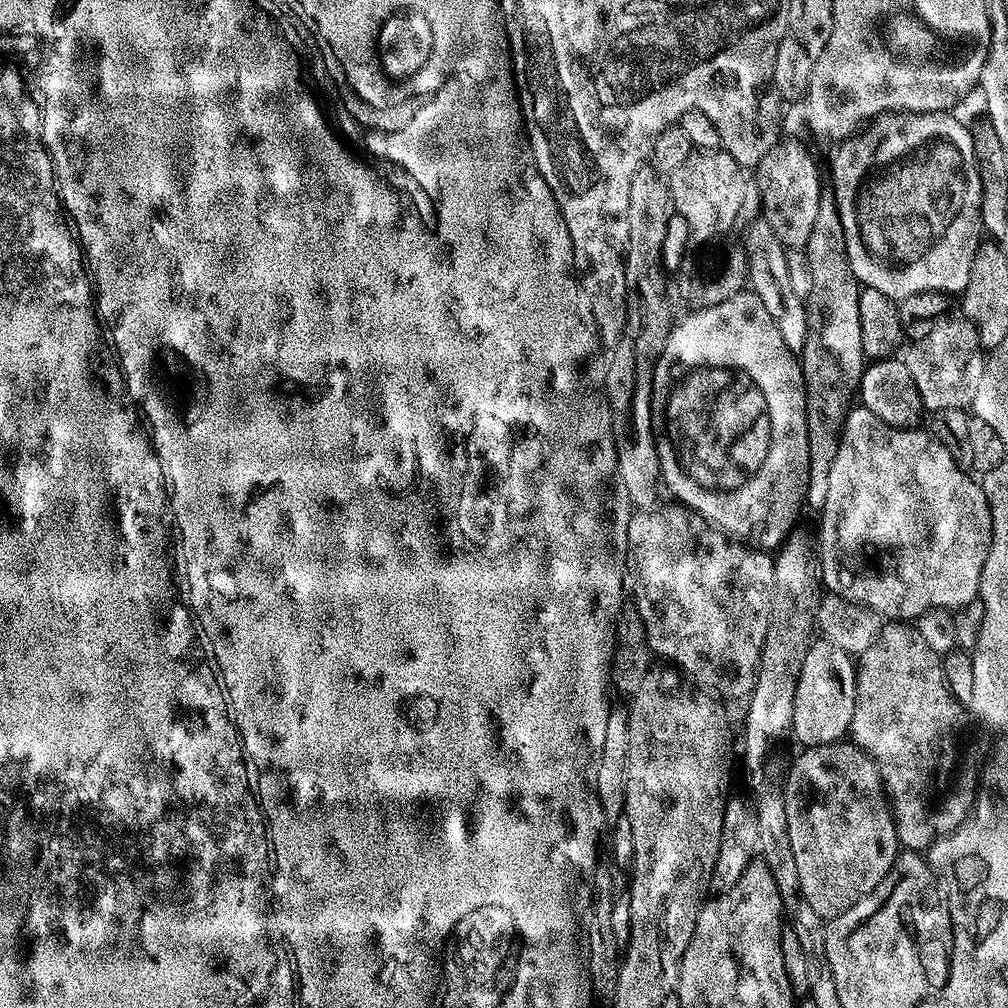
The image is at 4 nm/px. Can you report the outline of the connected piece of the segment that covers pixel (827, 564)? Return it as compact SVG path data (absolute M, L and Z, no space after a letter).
M852 406L847 410L847 416L844 420L843 432L840 435L840 445L838 446L838 452L834 457L834 464L830 468L830 478L827 483L826 502L824 507L819 509L818 516L820 516L820 544L818 540L818 571L823 584L823 587L827 589L831 595L841 596L854 602L855 604L861 604L866 606L870 610L874 610L879 614L881 618L888 622L912 622L916 617L924 612L927 608L947 608L949 610L955 610L957 608L963 608L965 604L969 604L970 601L977 599L980 591L980 579L982 578L982 568L984 559L987 556L988 546L991 544L991 514L990 506L987 504L986 494L983 492L981 485L976 480L972 481L973 477L969 475L967 471L961 465L954 462L954 458L950 458L950 450L946 450L946 446L942 446L942 442L938 442L932 437L931 431L924 430L920 432L919 427L915 428L895 428L890 426L886 422L882 422L882 418L878 418L878 414L870 414L870 410L866 410L863 406Z

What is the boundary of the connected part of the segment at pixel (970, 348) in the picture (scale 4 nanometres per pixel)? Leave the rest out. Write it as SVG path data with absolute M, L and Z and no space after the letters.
M952 314L935 321L925 336L917 336L911 343L903 349L902 359L906 370L910 370L910 378L914 378L914 386L918 386L921 405L929 413L951 408L967 409L974 402L986 359L978 330L963 315Z

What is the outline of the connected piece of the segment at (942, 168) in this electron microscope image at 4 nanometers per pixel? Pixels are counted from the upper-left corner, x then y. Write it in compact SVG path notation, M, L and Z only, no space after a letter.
M951 111L885 112L883 115L875 117L859 134L847 137L837 147L841 148L832 156L830 187L836 195L838 214L841 216L842 230L845 231L846 254L849 258L850 268L863 287L879 290L897 302L910 298L910 294L918 294L926 290L938 290L949 294L963 293L966 281L970 278L970 265L974 260L974 254L982 242L980 179L974 154L974 142L969 125L967 123L964 125L958 117L952 115L956 114Z

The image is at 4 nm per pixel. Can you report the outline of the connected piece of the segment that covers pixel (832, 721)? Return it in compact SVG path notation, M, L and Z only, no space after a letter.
M816 638L809 643L800 663L792 702L790 736L804 748L843 741L849 735L851 716L856 705L856 665L842 646Z

